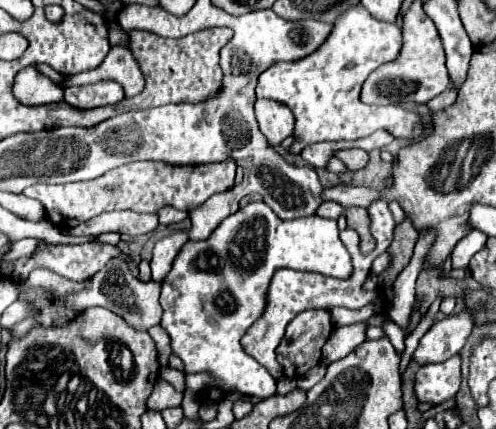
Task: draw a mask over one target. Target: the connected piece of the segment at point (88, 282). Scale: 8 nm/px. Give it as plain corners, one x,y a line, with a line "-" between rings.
119,257
109,261
109,265
105,265
105,269
97,271
91,279
85,279
85,281
69,281
67,277
61,277
59,273
53,273
51,269
45,269
45,267
39,267
35,271
31,271
31,277
29,277
29,285
31,287
37,287
37,285
53,285
57,287
59,293
65,293
69,295
67,301
71,301
69,305
75,309
87,309
87,307
95,307
95,305
101,305
101,307
107,307
115,313
119,313
121,317
125,317
127,323
131,323
133,327
137,329
149,329
153,325
159,325
161,323
161,303
159,303
161,295
161,283
153,280
148,283
139,281
133,277
133,273
129,273
129,265
125,265
125,261
121,261

